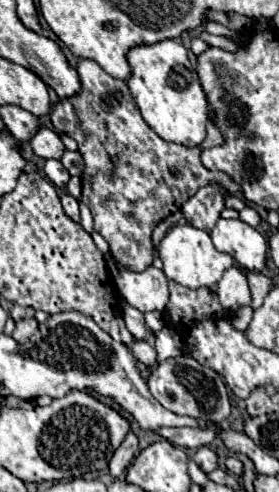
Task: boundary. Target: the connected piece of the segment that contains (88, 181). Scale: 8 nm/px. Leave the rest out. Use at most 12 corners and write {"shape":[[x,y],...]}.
{"shape":[[79,60],[83,90],[51,122],[85,160],[81,202],[121,268],[153,260],[155,226],[199,188],[225,140],[165,142],[127,82]]}

